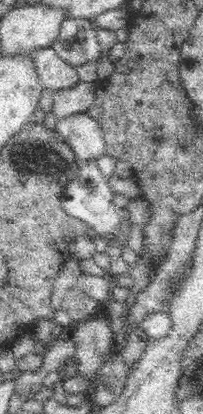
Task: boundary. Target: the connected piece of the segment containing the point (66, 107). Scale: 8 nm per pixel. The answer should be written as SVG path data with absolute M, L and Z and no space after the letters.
M78 82L74 88L52 94L52 116L58 123L70 116L85 113L94 98L95 83Z

